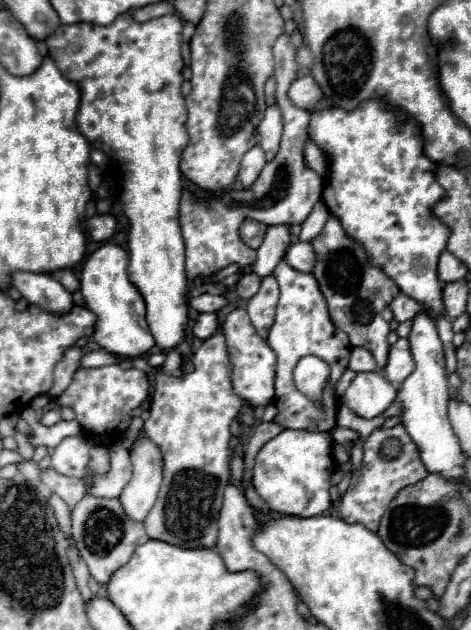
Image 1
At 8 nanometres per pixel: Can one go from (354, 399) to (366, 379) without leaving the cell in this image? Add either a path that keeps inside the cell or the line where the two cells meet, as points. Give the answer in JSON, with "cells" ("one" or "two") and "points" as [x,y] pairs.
{"cells":"one","points":[[361,391]]}

